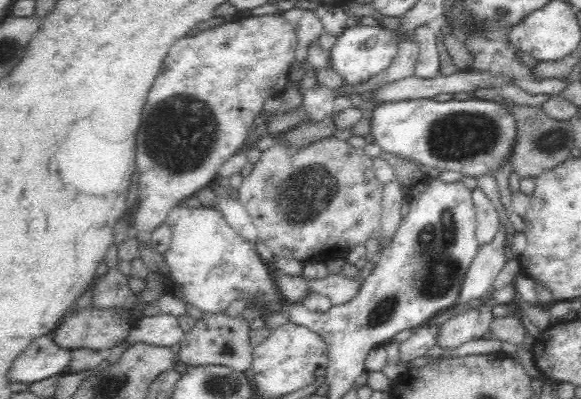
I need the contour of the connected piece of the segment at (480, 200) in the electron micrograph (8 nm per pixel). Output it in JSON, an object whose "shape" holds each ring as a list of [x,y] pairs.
{"shape":[[[475,188],[471,191],[473,204],[475,207],[476,239],[480,245],[486,245],[496,238],[501,227],[500,218],[496,212],[496,207],[492,201],[482,192],[481,188]]]}

